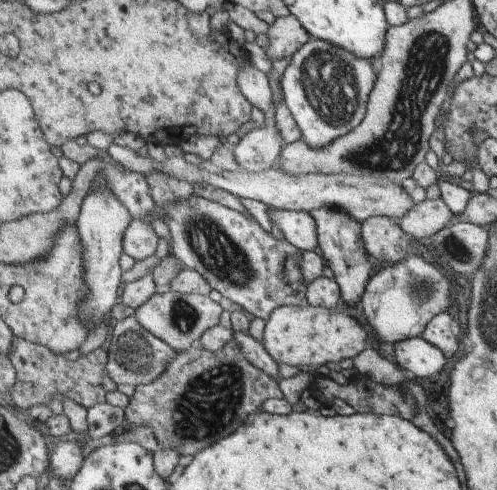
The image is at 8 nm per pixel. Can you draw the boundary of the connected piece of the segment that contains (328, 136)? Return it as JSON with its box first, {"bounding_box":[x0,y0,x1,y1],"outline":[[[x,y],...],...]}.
{"bounding_box":[282,38,378,148],"outline":[[[312,38],[290,58],[284,70],[282,100],[302,128],[308,146],[326,148],[362,124],[378,80],[378,65],[372,58],[358,58],[332,42]]]}

